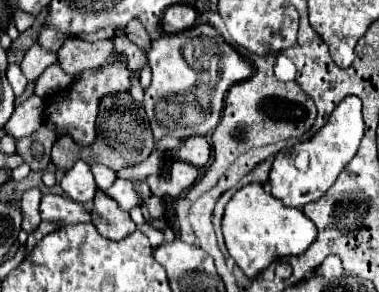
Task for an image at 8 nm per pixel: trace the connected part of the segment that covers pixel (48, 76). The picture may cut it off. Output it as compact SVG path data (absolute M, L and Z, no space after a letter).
M53 63L49 65L37 79L37 87L35 87L35 93L39 97L47 97L47 95L53 95L53 93L61 93L67 89L67 83L73 81L73 77L69 73L63 71L61 63Z

